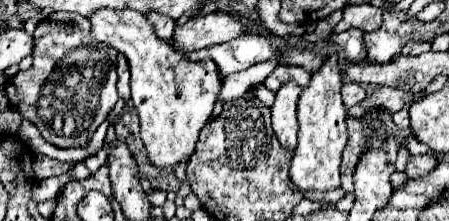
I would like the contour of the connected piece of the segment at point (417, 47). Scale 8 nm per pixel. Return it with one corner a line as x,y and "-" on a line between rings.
416,40
416,42
408,42
404,48
402,48
402,54
404,56
418,56
418,54
424,54
426,48
432,48
432,42
422,42
422,40

